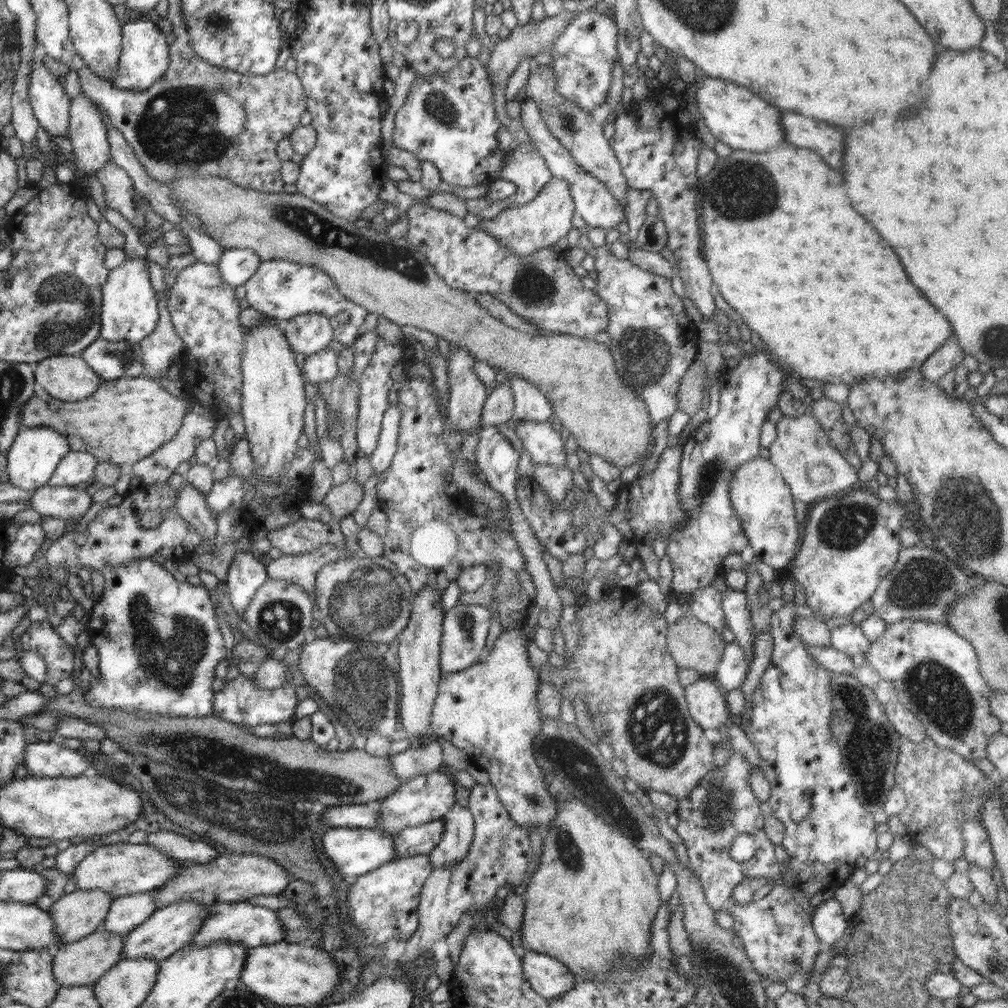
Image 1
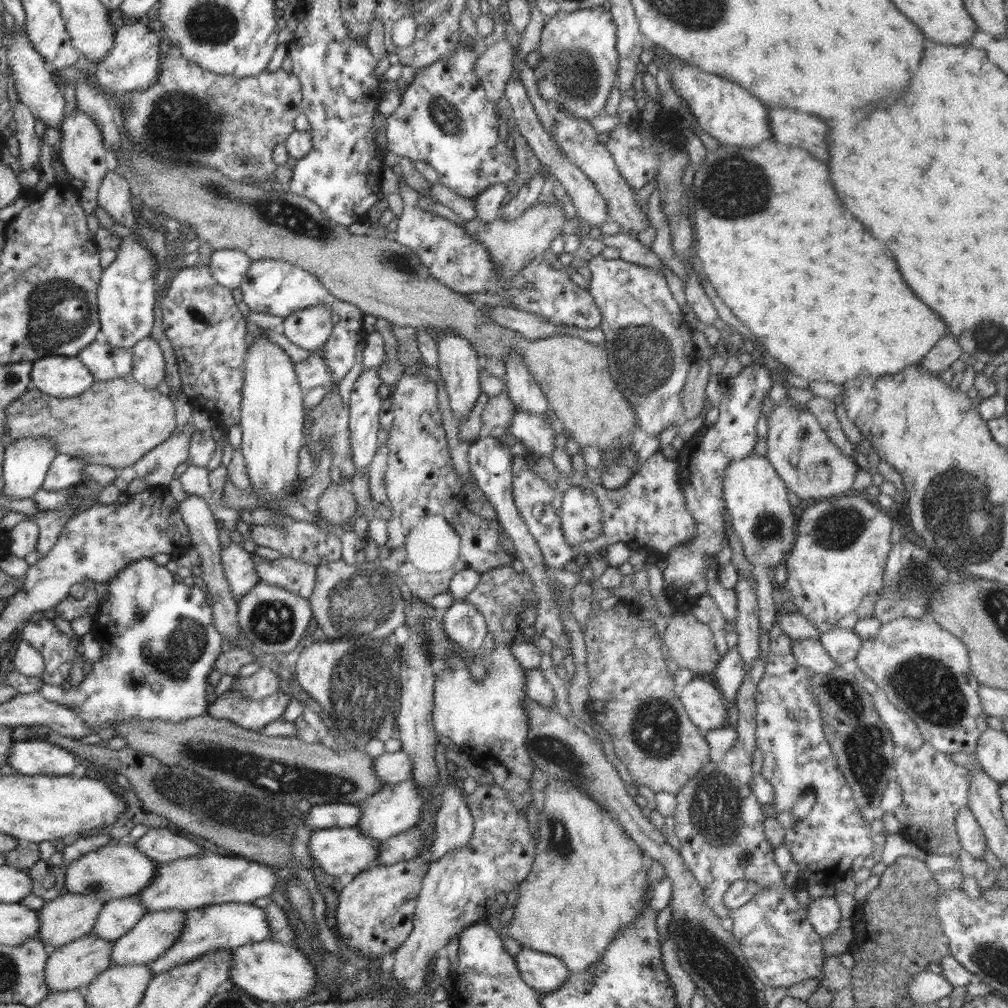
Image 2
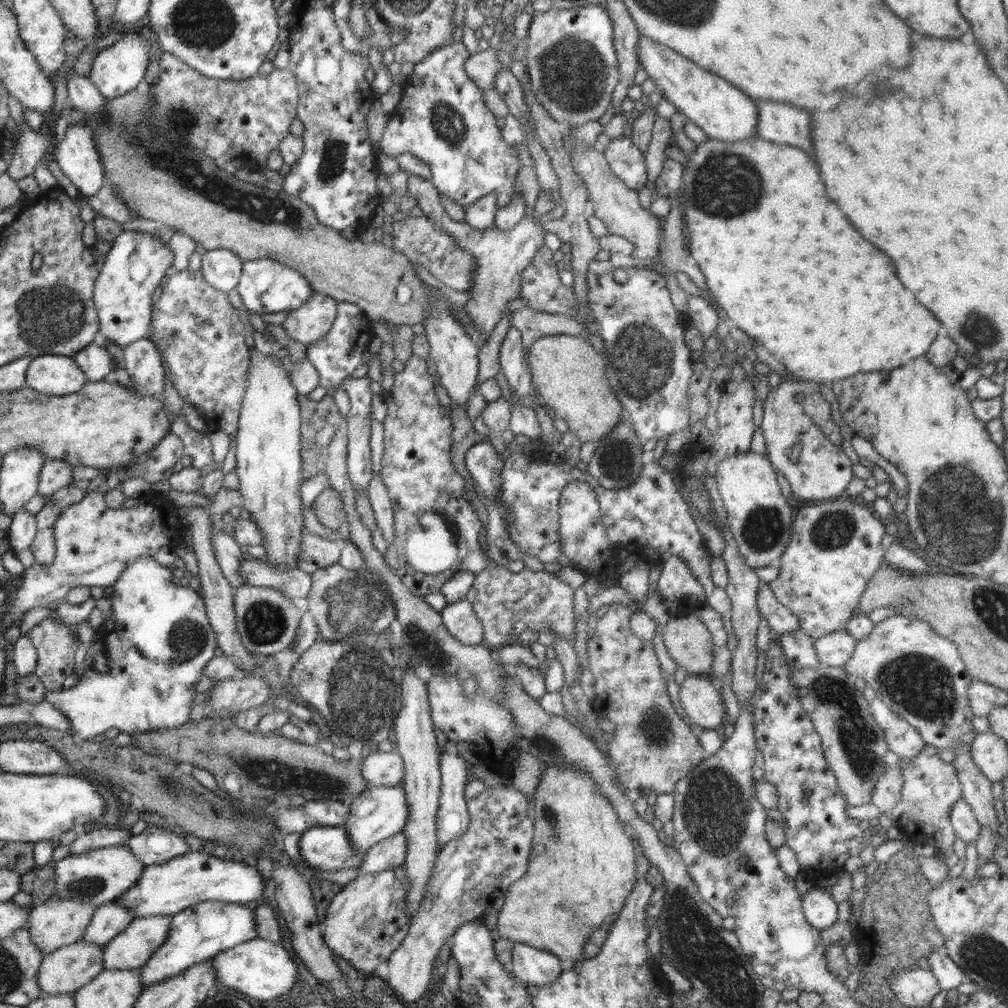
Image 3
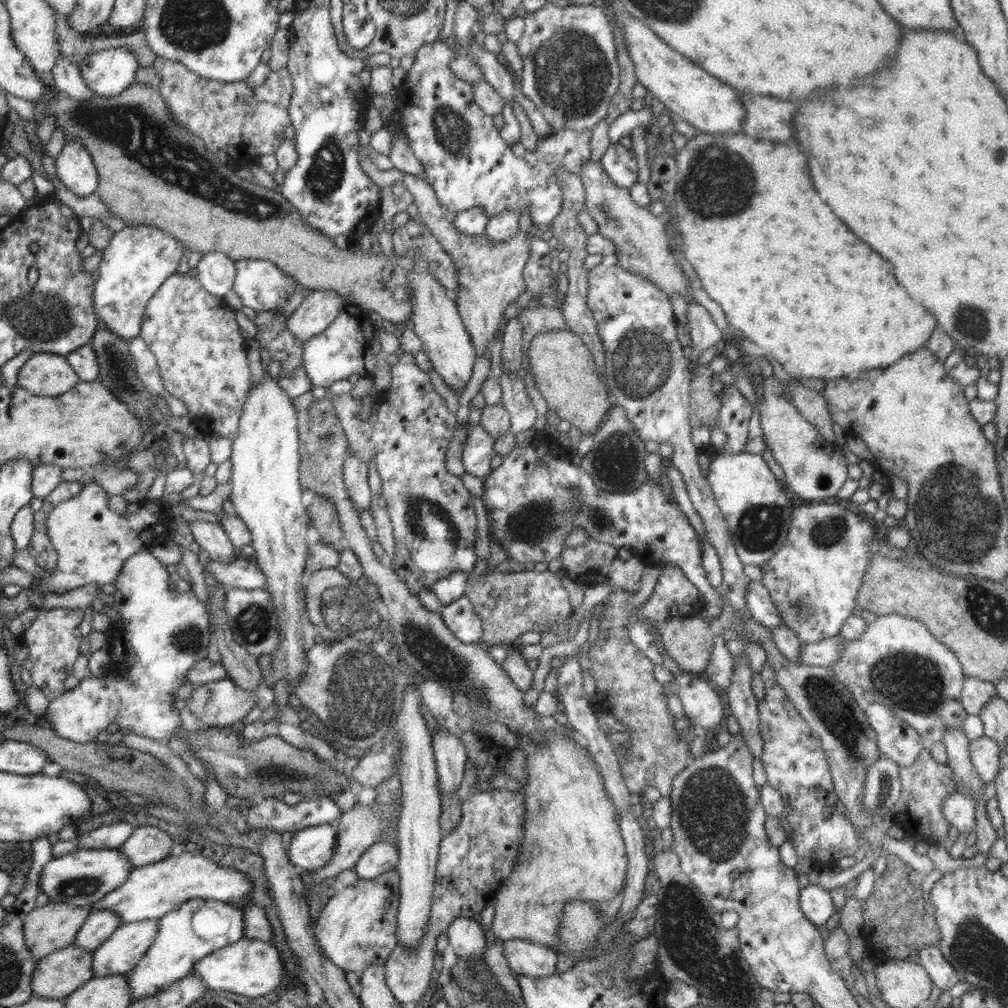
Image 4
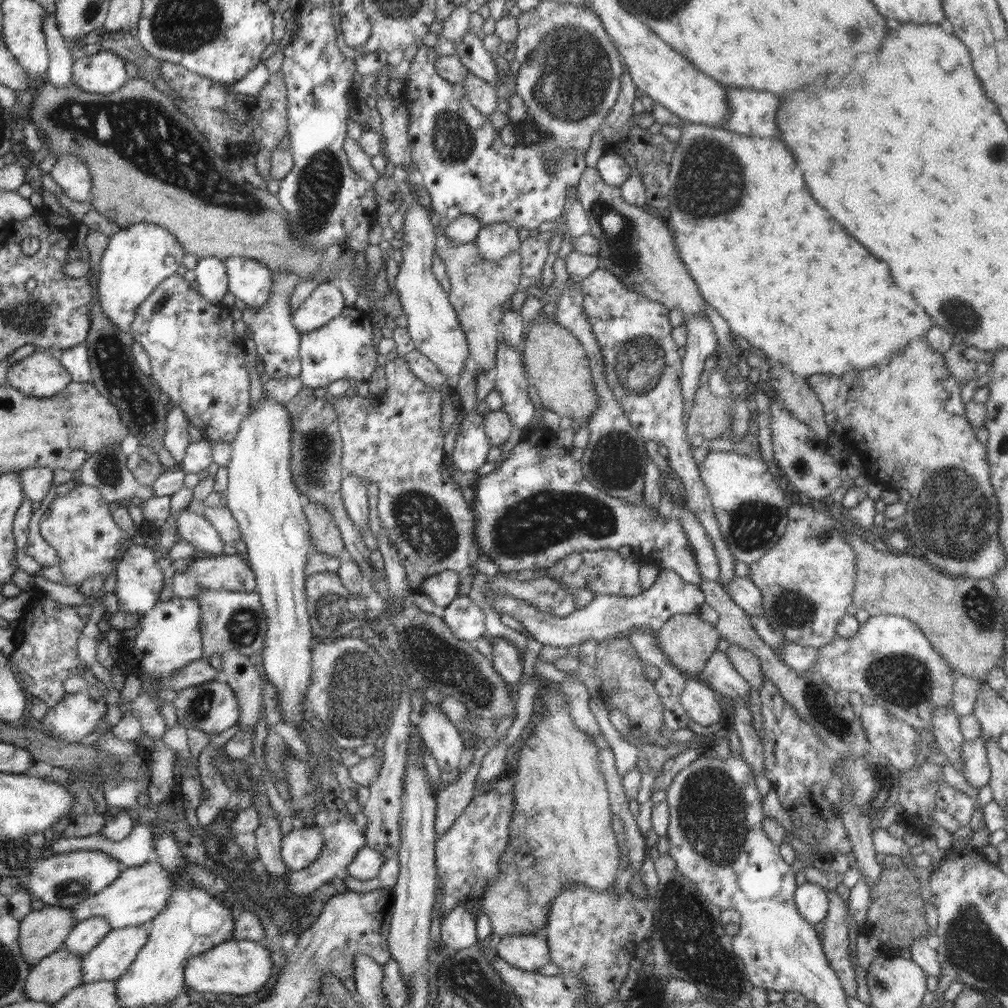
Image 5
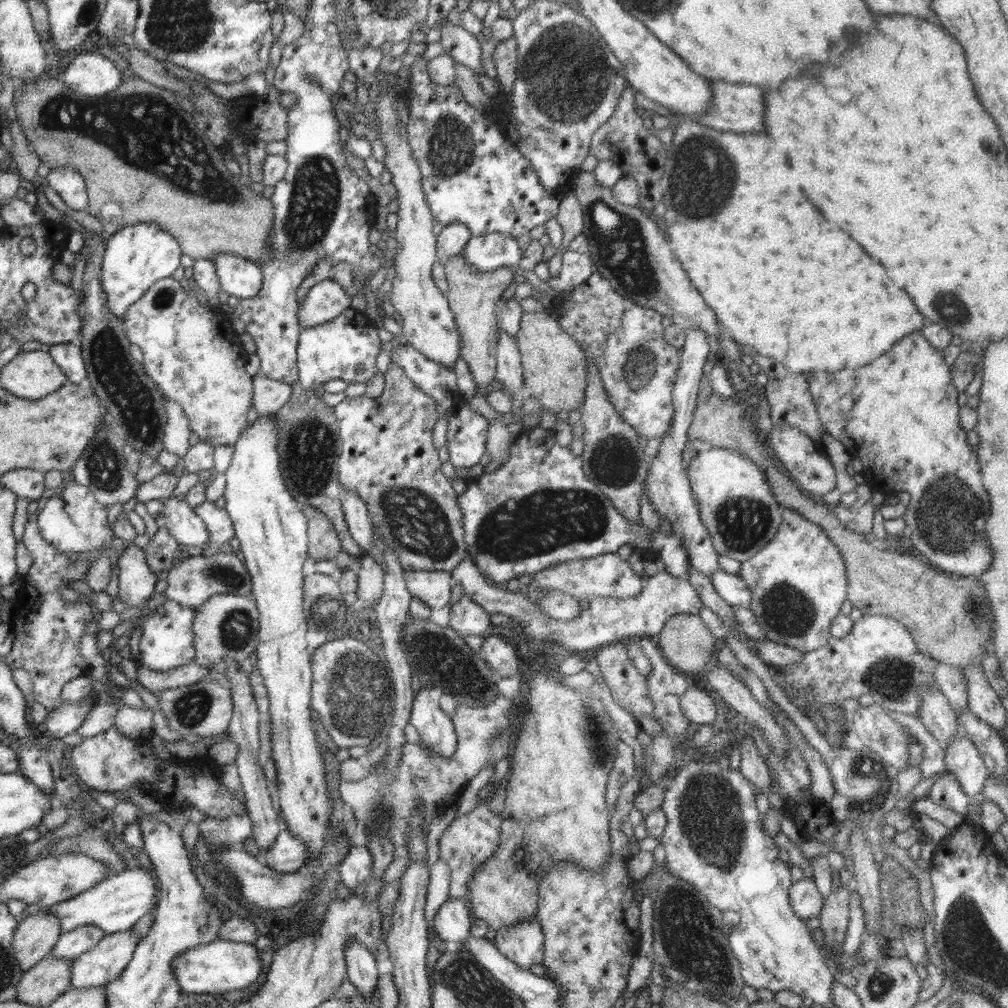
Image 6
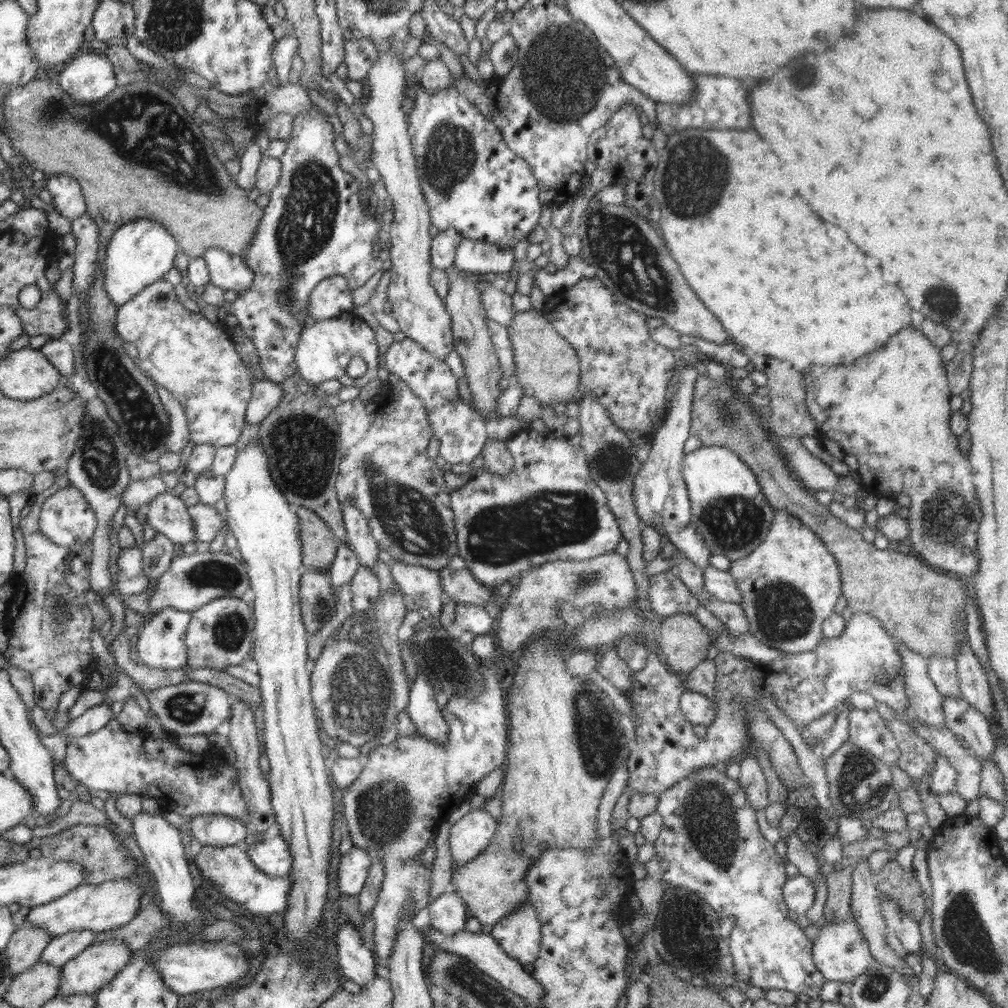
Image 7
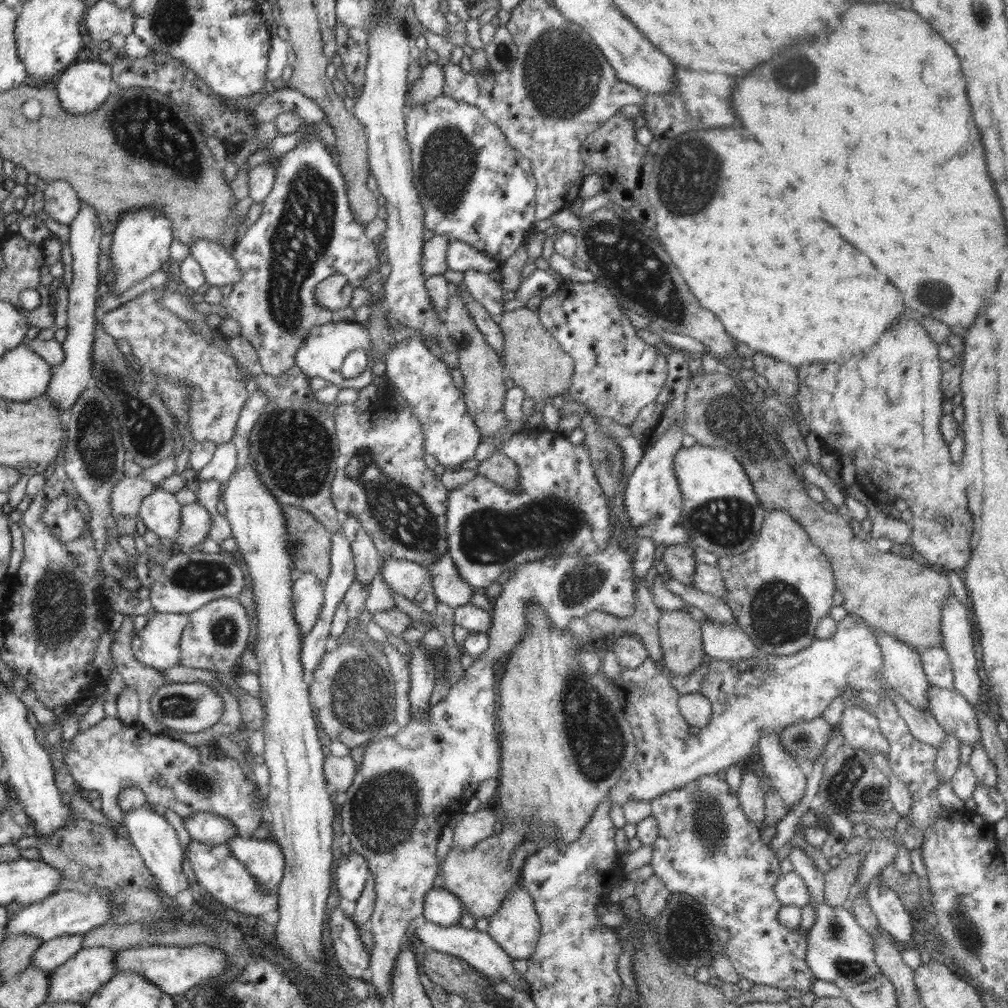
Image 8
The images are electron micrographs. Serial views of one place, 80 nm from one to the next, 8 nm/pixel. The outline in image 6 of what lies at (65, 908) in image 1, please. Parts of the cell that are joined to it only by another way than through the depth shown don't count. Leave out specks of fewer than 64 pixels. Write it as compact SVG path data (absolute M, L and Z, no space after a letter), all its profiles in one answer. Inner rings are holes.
M48 911L19 920L12 948L20 969L28 971L48 956L61 934L59 918Z

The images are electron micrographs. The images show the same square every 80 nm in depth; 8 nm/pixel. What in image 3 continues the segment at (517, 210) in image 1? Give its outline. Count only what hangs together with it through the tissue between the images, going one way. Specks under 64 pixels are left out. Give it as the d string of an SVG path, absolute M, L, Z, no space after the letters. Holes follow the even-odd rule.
M411 172L407 173L409 174L407 178L409 196L413 197L415 204L422 209L424 217L439 226L443 232L453 236L457 246L461 250L471 252L475 258L473 285L469 290L471 298L463 308L471 318L475 329L478 332L489 334L502 318L507 309L506 304L519 298L522 271L532 262L536 253L545 246L544 235L548 233L545 230L545 225L539 219L534 221L535 219L531 214L525 216L512 230L498 230L493 225L484 230L476 230L471 227L471 224L452 220L448 217L442 203L440 203L441 194L431 181Z

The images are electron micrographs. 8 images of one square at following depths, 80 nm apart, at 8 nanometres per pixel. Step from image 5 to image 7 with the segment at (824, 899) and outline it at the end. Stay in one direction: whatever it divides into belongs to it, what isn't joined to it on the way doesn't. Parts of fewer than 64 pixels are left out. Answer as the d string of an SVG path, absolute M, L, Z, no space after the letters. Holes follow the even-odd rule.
M807 876L789 877L784 883L782 897L789 910L794 910L798 916L804 915L816 900L815 885L808 880Z

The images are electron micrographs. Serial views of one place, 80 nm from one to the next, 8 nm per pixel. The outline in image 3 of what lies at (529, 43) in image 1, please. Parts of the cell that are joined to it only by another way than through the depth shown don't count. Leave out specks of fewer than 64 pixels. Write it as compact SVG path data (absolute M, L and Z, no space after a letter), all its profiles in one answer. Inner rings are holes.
M490 47L484 51L477 50L464 63L464 70L469 79L482 90L495 88L496 75L503 68L504 65L498 61L495 50Z

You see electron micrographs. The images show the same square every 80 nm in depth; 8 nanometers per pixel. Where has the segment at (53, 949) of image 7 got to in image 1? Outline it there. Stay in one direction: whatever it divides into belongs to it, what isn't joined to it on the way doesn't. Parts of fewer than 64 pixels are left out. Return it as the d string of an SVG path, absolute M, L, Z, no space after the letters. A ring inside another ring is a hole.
M136 893L116 897L110 912L103 922L106 932L120 936L127 935L135 926L142 924L152 913L156 912L158 903L152 893Z

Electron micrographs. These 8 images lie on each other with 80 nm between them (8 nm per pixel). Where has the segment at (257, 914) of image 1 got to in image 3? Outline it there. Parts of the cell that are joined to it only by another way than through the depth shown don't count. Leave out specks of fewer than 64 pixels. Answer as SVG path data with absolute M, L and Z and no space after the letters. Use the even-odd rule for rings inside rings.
M202 902L171 915L170 928L163 945L151 954L150 960L138 970L144 987L170 979L186 969L209 960L217 952L257 937L253 905L224 902Z

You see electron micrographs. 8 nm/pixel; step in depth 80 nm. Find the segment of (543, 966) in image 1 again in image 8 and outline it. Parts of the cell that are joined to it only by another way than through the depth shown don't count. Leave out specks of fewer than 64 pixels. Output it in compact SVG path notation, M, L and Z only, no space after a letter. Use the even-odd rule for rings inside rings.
M515 886L508 892L500 910L489 918L487 933L503 948L503 951L513 959L528 960L534 952L541 933L541 924L534 909L532 898L521 886Z

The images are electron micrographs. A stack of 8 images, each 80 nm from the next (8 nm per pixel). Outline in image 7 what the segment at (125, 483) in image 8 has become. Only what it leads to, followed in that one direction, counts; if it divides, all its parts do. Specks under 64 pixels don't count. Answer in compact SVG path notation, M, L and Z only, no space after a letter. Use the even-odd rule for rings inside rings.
M160 475L143 479L132 480L122 494L122 505L128 507L128 511L136 512L140 507L151 503L158 494L166 494L170 491Z

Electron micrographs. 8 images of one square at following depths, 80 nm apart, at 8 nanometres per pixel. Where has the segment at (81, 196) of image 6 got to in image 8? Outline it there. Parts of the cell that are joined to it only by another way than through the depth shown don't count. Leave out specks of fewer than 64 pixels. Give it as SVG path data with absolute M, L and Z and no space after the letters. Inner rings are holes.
M65 180L47 181L43 210L60 224L69 225L78 214L82 200Z

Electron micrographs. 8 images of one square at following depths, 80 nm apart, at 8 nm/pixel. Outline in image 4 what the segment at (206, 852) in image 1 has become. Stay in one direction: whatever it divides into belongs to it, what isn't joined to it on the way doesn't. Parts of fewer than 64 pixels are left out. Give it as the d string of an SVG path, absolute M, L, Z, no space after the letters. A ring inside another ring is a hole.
M145 824L139 831L131 835L118 850L128 857L128 861L134 867L142 867L164 860L177 853L179 848L176 848L176 843L166 832Z

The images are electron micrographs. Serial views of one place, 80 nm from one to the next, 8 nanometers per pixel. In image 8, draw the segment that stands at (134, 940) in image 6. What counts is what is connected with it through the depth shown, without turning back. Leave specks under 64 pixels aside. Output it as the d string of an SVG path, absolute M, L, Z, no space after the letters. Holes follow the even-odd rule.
M96 946L94 948L84 948L80 949L72 958L58 966L50 973L51 983L49 984L47 998L54 1000L57 1003L62 1001L66 1002L86 1002L103 984L106 984L110 979L118 973L116 969L116 958L115 954L120 950L112 950L111 948L106 948L104 946Z

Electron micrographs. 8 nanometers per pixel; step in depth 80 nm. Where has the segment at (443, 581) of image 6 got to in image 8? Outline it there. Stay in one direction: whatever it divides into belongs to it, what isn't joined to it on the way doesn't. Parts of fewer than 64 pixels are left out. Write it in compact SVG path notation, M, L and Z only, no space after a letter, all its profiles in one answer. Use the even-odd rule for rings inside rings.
M386 556L380 567L380 576L393 590L402 594L424 612L432 612L439 600L432 588L431 576L427 567Z

